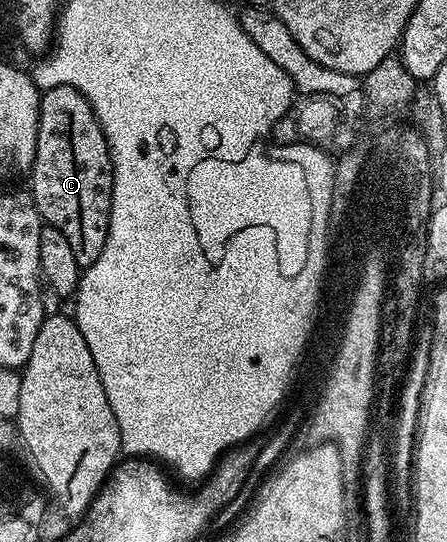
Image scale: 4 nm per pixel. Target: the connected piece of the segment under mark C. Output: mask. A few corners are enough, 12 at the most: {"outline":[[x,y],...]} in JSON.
{"outline":[[76,88],[45,91],[28,189],[76,264],[100,260],[114,169]]}

